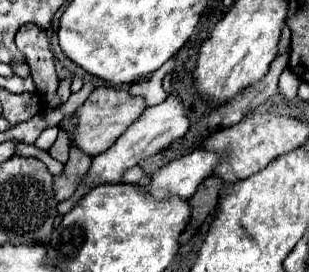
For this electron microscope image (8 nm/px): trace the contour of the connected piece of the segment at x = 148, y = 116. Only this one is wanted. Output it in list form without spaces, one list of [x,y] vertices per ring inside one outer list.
[[[170,94],[162,104],[150,106],[144,110],[142,118],[138,118],[138,122],[134,122],[134,126],[130,126],[130,130],[126,130],[116,142],[114,146],[110,146],[106,152],[98,154],[90,166],[90,172],[86,174],[84,182],[100,182],[100,184],[116,184],[122,178],[122,170],[128,170],[132,166],[136,166],[140,160],[154,156],[156,152],[168,148],[176,138],[182,138],[188,132],[190,124],[188,118],[184,114],[184,104],[180,100],[180,96]]]

